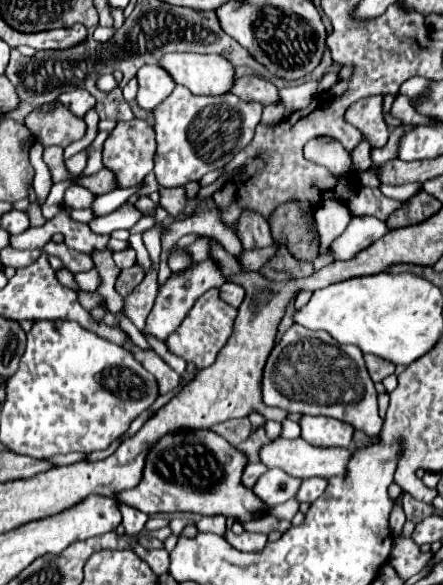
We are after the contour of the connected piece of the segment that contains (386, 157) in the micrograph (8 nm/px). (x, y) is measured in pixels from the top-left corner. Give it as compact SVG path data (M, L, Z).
M413 125L395 127L395 129L391 131L391 137L389 137L387 145L381 147L381 149L373 149L373 151L371 151L373 163L375 163L375 165L383 165L383 163L389 163L389 161L397 159L397 155L399 155L399 137L401 137L405 131L409 131L411 127L413 127Z

